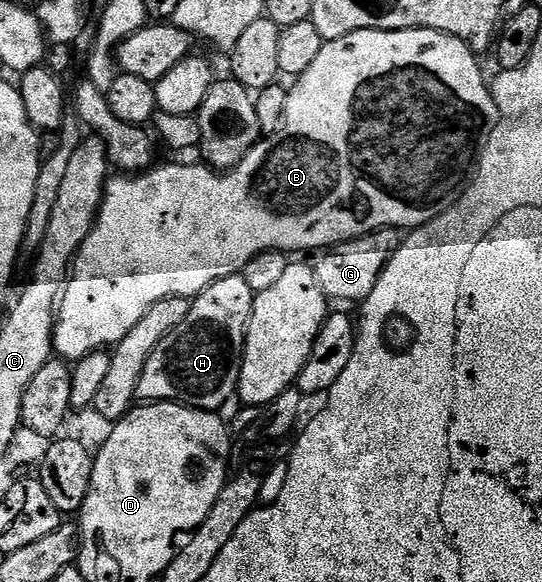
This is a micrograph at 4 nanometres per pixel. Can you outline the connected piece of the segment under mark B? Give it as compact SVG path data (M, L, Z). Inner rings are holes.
M356 30L344 38L323 43L316 62L312 62L312 66L308 66L308 70L304 70L304 74L293 81L294 89L291 87L287 91L282 123L278 125L277 131L259 139L234 169L221 172L201 163L159 163L147 168L145 172L118 174L107 179L106 188L102 191L102 204L98 207L98 216L74 258L66 286L62 290L62 298L58 301L54 317L54 352L66 362L77 362L91 356L93 352L113 349L114 345L120 342L120 338L124 338L124 334L128 334L128 330L132 330L132 326L136 326L136 322L140 322L140 318L144 318L144 314L148 314L148 310L156 302L173 296L196 297L217 280L239 275L243 266L261 252L276 250L295 254L294 252L310 252L313 248L329 250L345 244L348 240L359 240L369 232L378 232L382 228L420 228L429 220L435 220L440 214L444 214L466 191L468 181L475 175L478 162L482 159L482 150L492 130L498 125L499 101L488 80L482 77L478 60L479 57L468 45L460 42L460 38L436 30Z

